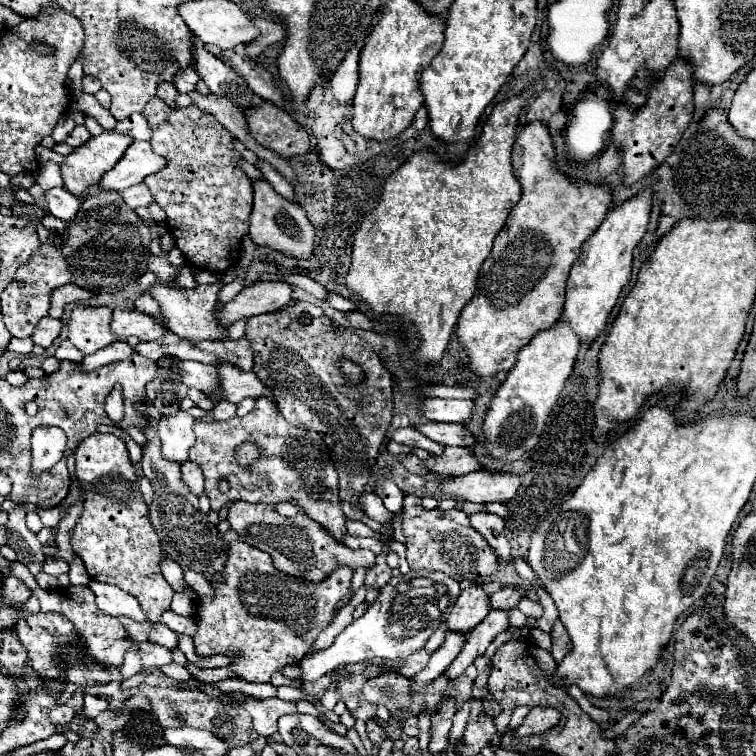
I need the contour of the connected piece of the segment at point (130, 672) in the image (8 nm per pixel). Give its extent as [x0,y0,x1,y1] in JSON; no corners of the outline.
[122,648,142,678]

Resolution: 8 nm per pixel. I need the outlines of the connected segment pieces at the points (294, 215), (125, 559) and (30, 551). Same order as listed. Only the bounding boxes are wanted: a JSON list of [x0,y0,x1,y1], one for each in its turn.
[[250,180,314,258],[70,432,172,622],[6,508,46,576]]

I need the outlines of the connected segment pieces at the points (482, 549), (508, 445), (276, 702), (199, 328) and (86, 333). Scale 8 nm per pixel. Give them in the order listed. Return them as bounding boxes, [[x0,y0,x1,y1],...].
[[376,478,498,584],[482,324,578,464],[216,694,296,738],[150,270,234,340],[68,306,116,354]]

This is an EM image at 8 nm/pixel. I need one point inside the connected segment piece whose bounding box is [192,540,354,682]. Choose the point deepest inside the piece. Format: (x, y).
(264, 620)

